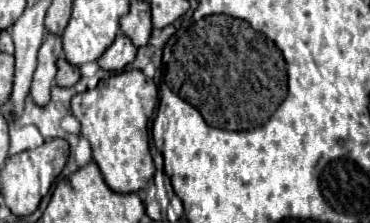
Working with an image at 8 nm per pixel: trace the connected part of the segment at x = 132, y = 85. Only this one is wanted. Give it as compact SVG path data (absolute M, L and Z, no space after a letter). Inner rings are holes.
M122 71L102 79L96 89L74 95L72 113L80 121L80 135L90 141L92 157L106 185L116 193L138 193L154 177L148 149L148 122L158 102L158 87L142 71Z

